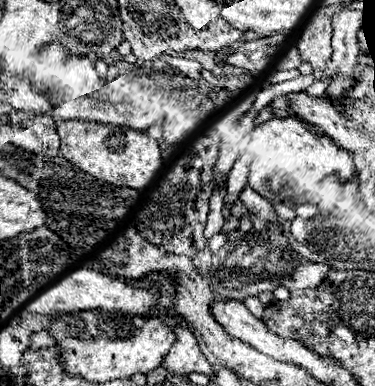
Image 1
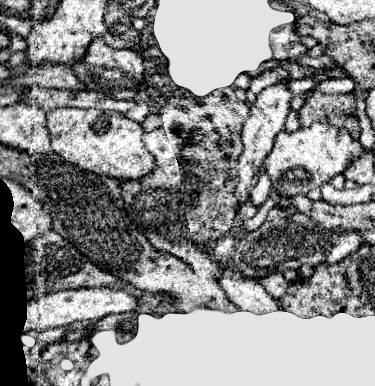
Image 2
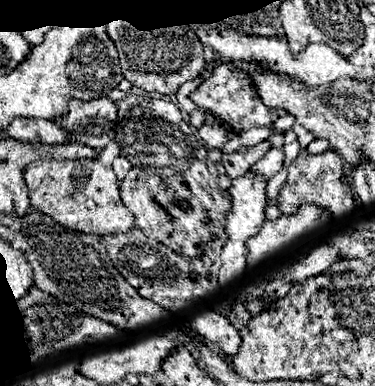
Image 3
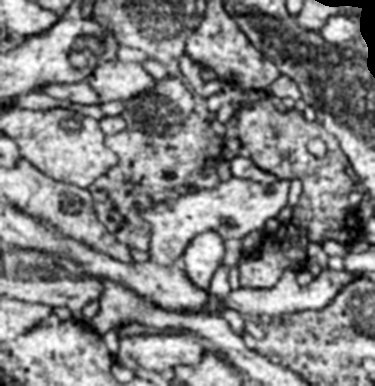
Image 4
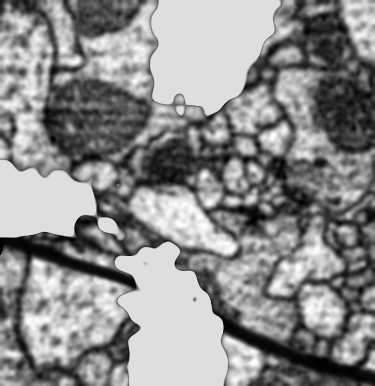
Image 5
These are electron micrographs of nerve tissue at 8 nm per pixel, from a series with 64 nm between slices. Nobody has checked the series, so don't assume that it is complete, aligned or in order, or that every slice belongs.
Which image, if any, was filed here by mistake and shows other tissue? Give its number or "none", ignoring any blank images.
5

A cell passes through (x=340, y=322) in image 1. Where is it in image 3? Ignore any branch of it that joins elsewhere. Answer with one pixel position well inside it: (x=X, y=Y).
(x=350, y=315)

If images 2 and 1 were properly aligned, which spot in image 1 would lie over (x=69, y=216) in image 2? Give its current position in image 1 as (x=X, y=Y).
(x=67, y=214)

